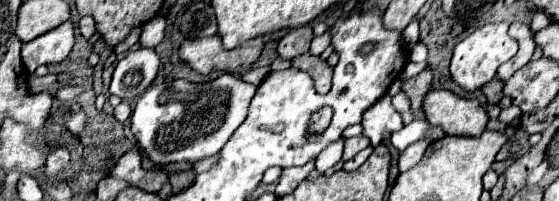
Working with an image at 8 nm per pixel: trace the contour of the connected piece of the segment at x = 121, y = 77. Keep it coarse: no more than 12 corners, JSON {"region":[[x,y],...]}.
{"region":[[153,48],[127,52],[115,66],[111,94],[141,96],[161,60]]}

